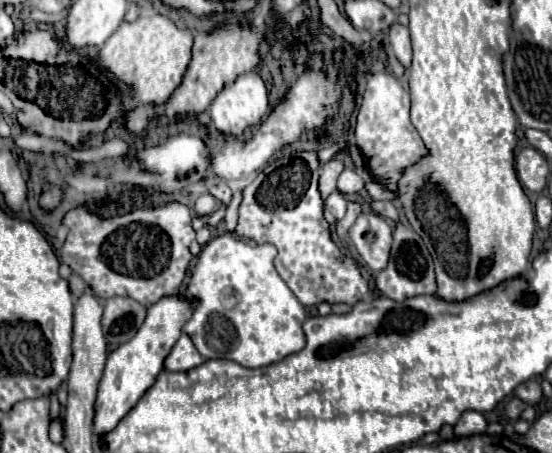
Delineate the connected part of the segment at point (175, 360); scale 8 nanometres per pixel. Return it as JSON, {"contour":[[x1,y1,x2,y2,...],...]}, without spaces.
{"contour":[[181,334,181,338,177,340,177,344,169,352,169,356,165,358,165,370,185,372,185,370,191,370,191,368,199,366,201,362,203,362,203,358,197,352,197,348,193,346,191,338,187,334]]}

